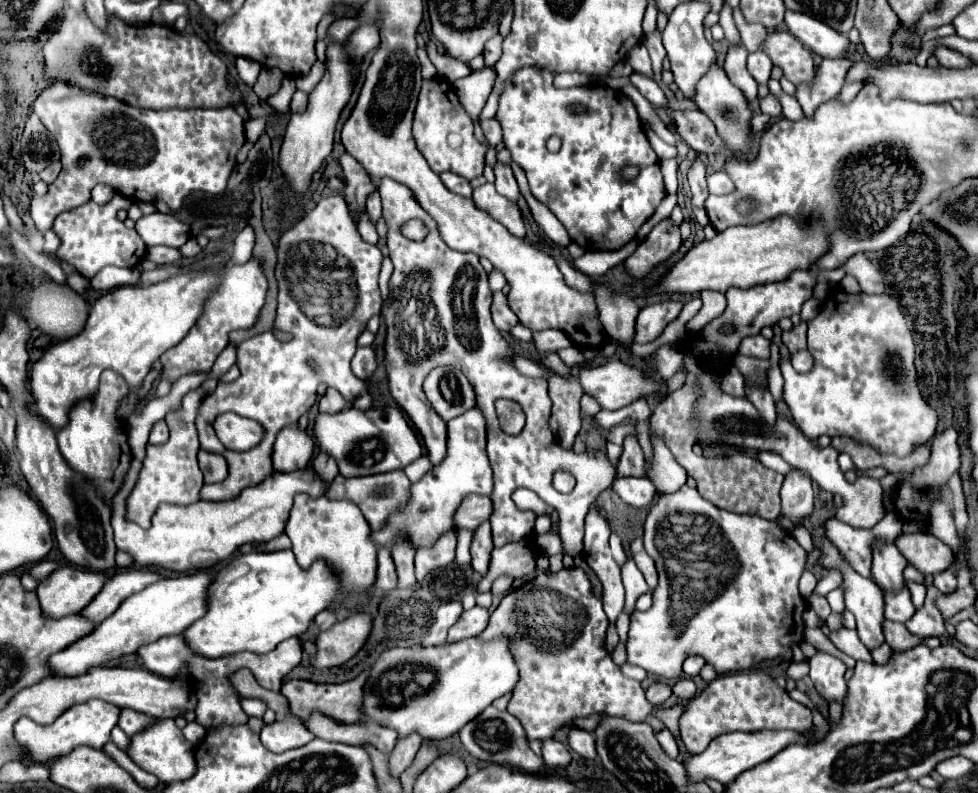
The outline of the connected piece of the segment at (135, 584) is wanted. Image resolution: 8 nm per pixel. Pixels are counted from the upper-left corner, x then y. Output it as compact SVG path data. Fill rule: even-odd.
M118 570L110 576L104 588L96 594L96 598L80 612L80 616L88 618L92 624L100 624L104 618L116 612L122 600L132 596L134 592L144 590L148 584L160 580L160 574L146 572L146 570Z

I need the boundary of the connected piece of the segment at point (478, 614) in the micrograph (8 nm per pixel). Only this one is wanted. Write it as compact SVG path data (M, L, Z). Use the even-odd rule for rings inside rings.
M474 606L472 610L462 612L460 620L448 630L448 642L478 636L488 626L488 618L490 618L490 610L482 606Z

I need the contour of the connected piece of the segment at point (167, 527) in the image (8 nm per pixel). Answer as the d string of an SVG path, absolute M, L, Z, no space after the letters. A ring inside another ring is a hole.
M134 460L122 490L112 500L112 528L114 542L118 550L132 556L134 564L140 568L156 568L164 572L188 572L188 570L204 570L212 568L218 562L226 560L234 550L238 550L246 542L268 542L280 534L284 534L292 498L298 492L310 496L322 496L326 492L324 482L316 476L312 468L294 470L294 472L274 472L268 480L258 486L246 488L238 498L226 502L196 502L188 506L178 504L160 504L156 514L152 516L152 526L140 528L138 524L126 520L126 500L136 486L138 466L142 460Z

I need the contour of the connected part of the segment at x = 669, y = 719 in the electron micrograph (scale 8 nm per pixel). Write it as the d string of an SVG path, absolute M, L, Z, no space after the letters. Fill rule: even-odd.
M674 704L674 706L668 706L668 708L656 708L652 714L672 732L674 740L676 740L678 745L679 753L682 756L683 764L685 764L691 757L691 754L686 750L680 737L680 730L678 730L678 720L680 720L680 716L684 714L684 706L682 706L682 704Z

